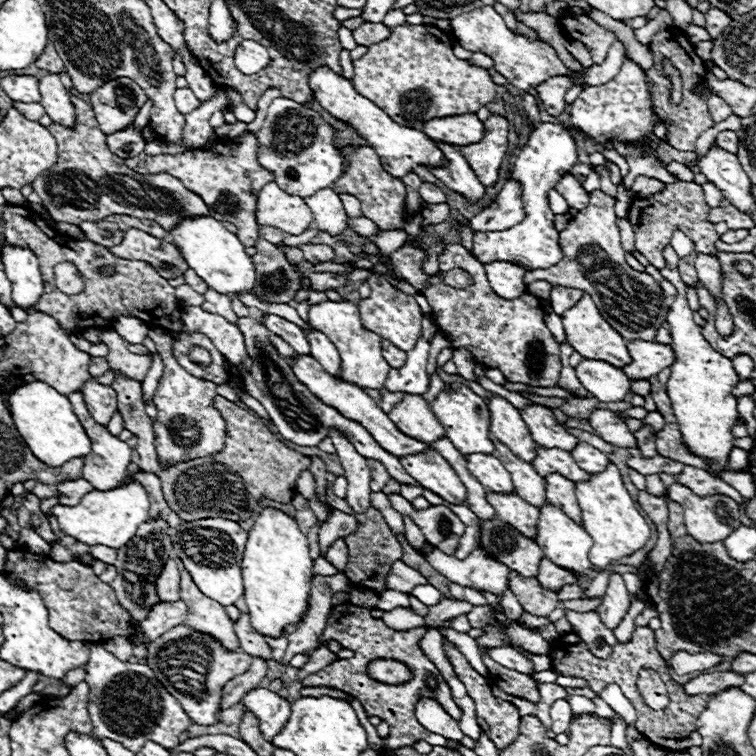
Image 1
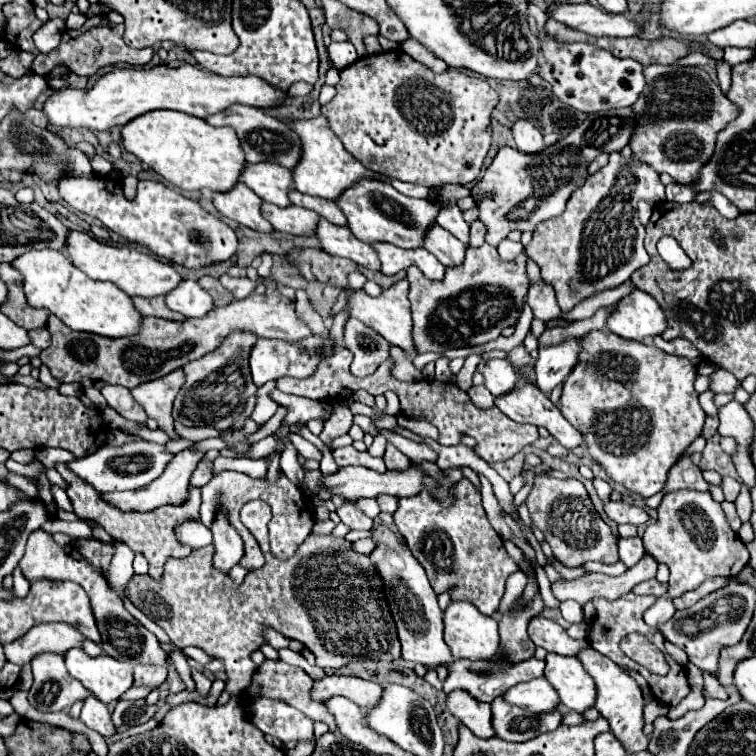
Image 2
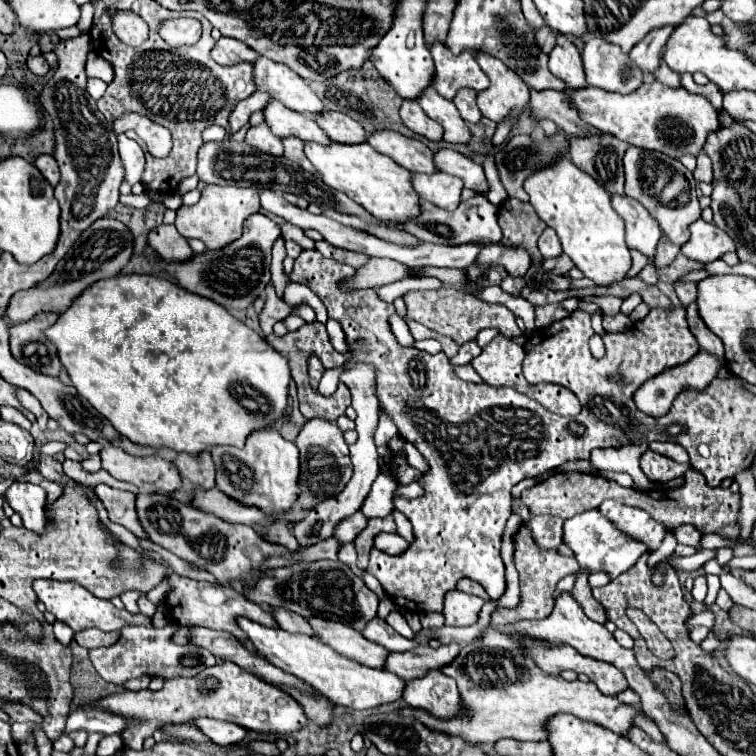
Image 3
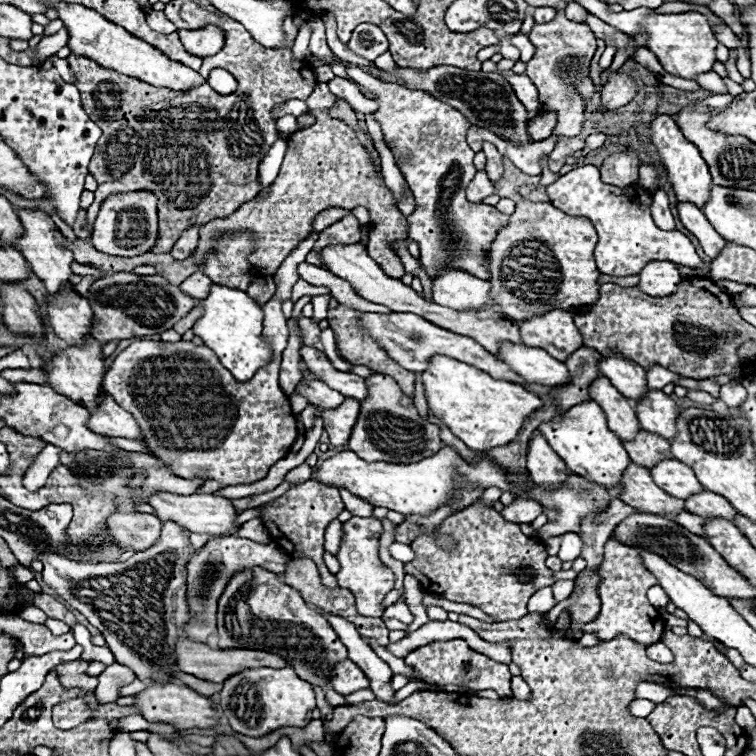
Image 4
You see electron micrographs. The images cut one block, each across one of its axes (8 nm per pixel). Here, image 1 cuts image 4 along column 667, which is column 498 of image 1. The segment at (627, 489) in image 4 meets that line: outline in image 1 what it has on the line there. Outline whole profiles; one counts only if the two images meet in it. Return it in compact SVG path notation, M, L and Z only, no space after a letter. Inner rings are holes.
M486 490L488 502L496 510L496 518L514 526L522 534L534 538L536 536L536 522L538 522L538 508L524 502L518 494L498 494Z

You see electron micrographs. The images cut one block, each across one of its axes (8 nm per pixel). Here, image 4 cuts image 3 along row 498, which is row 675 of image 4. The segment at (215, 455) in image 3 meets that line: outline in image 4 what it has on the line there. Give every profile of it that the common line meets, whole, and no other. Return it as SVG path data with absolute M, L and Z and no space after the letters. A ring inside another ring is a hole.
M292 668L244 670L224 682L220 696L220 710L234 732L252 738L266 736L284 726L304 728L312 720L312 710L316 708L312 686L306 680L300 680Z

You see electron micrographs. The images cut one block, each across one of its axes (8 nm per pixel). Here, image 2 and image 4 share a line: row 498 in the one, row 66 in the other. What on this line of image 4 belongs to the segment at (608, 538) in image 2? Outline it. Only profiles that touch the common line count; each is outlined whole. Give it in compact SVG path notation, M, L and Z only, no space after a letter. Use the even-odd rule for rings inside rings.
M558 12L552 22L534 26L528 38L536 46L536 54L526 64L526 76L532 78L538 88L540 112L552 110L558 114L552 134L574 138L582 132L584 100L592 98L596 92L590 78L590 62L596 52L596 38L586 24L572 22L562 12Z

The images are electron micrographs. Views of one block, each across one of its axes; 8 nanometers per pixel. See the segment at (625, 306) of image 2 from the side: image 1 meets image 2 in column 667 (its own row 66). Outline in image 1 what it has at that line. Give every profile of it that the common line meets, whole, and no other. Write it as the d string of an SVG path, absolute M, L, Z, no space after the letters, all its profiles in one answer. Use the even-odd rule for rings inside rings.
M320 66L320 68L316 68L316 70L310 72L308 84L312 88L314 98L332 116L336 116L336 118L352 124L358 130L358 134L368 140L368 144L378 152L378 158L380 158L384 170L388 170L392 176L402 178L408 172L412 172L412 168L418 166L418 164L426 164L426 166L428 164L436 164L436 166L442 166L442 152L438 150L438 146L434 144L434 140L426 138L420 130L412 130L412 128L396 124L374 102L370 102L368 98L364 98L362 94L358 94L348 78L332 72L328 66Z

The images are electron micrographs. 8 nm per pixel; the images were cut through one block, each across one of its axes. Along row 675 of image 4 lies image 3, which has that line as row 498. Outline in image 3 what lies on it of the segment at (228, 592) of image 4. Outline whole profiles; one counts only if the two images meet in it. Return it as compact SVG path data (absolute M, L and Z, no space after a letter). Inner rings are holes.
M308 420L298 438L296 446L300 450L300 496L298 504L304 512L312 510L316 504L340 494L352 476L352 462L348 456L348 444L336 424L328 420Z

